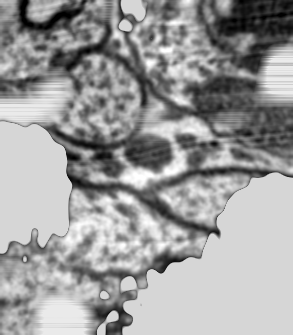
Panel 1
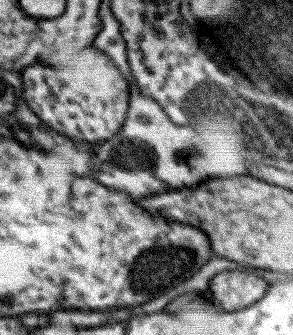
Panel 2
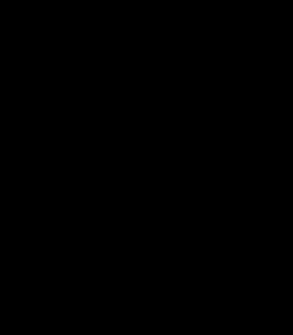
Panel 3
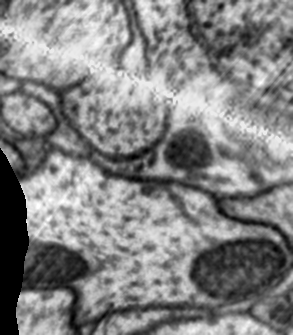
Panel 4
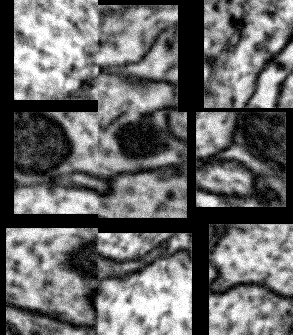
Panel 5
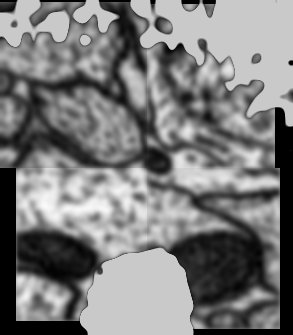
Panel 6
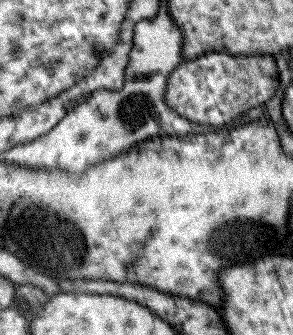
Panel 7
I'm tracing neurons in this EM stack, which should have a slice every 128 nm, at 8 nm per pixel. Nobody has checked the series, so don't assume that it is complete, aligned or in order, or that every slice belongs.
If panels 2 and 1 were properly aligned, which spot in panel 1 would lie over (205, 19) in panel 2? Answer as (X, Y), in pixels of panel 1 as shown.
(218, 24)

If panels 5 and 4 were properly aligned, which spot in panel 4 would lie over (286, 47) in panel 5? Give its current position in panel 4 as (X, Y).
(149, 56)

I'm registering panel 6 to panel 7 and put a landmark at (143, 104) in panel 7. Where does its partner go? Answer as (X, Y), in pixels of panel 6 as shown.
(151, 154)

